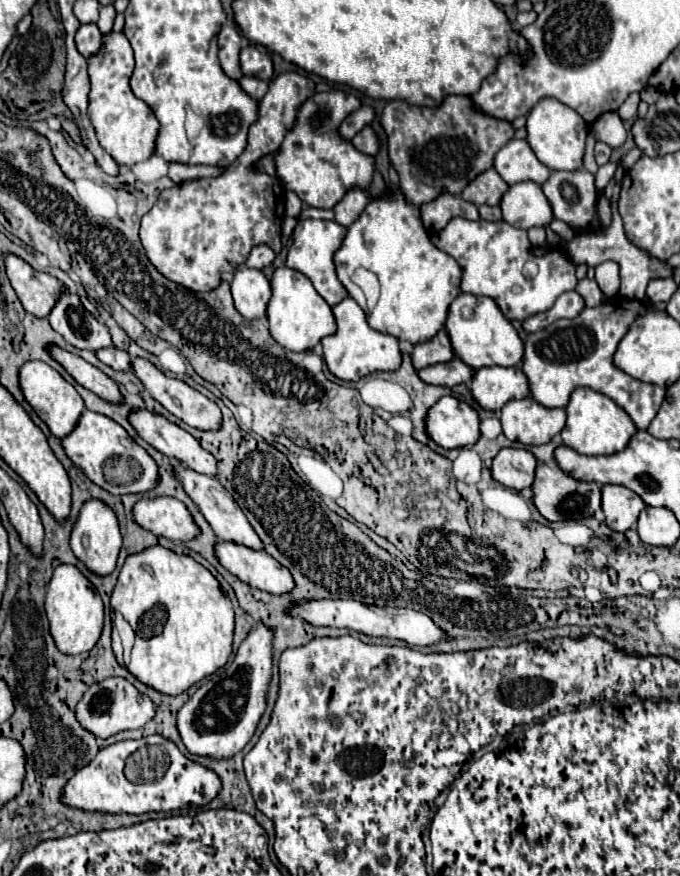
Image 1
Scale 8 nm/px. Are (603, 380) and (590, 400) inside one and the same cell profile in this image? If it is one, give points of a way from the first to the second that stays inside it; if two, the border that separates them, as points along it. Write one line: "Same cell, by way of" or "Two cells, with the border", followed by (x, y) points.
Two cells, with the border (565, 408), (569, 404), (569, 399), (575, 389), (590, 387), (618, 403), (619, 407), (622, 407), (631, 416), (638, 430)

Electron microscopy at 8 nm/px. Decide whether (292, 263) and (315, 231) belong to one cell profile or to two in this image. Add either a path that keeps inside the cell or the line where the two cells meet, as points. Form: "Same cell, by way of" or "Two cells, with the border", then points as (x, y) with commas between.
Same cell, by way of (296, 258)

